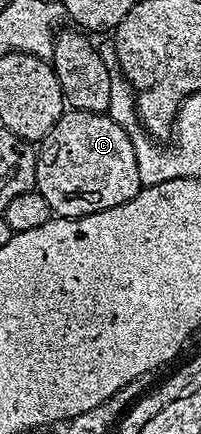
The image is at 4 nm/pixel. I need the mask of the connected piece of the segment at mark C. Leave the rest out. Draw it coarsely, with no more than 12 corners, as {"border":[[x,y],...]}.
{"border":[[66,108],[37,149],[36,192],[59,217],[143,188],[108,113]]}

